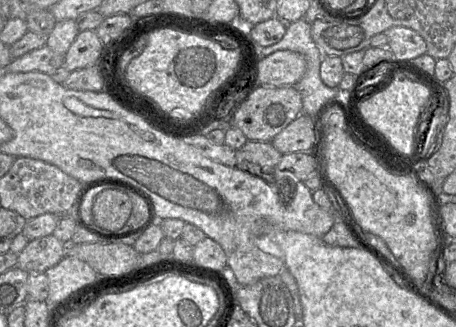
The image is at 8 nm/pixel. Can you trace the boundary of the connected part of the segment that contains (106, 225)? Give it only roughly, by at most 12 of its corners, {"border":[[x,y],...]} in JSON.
{"border":[[105,188],[94,197],[94,223],[120,232],[132,212],[128,192]]}

